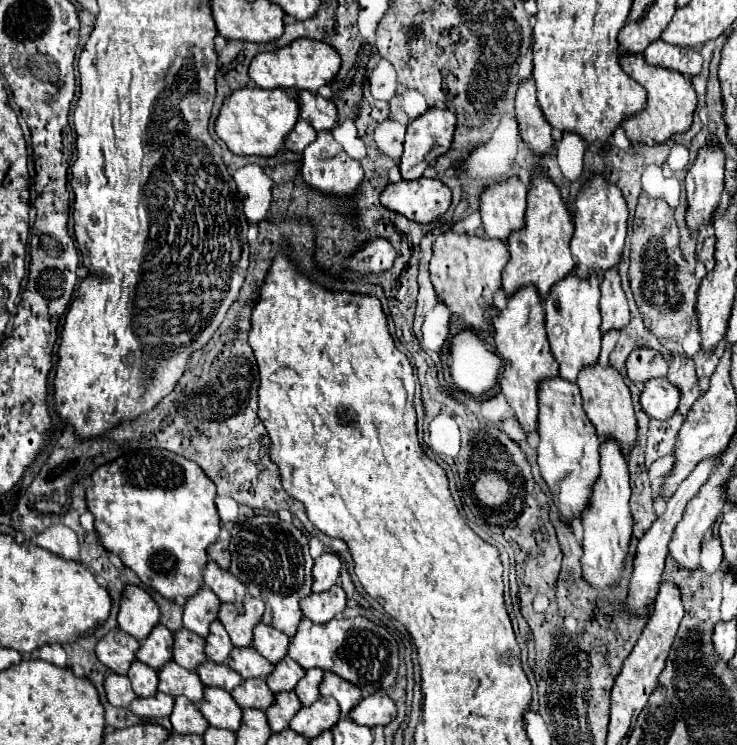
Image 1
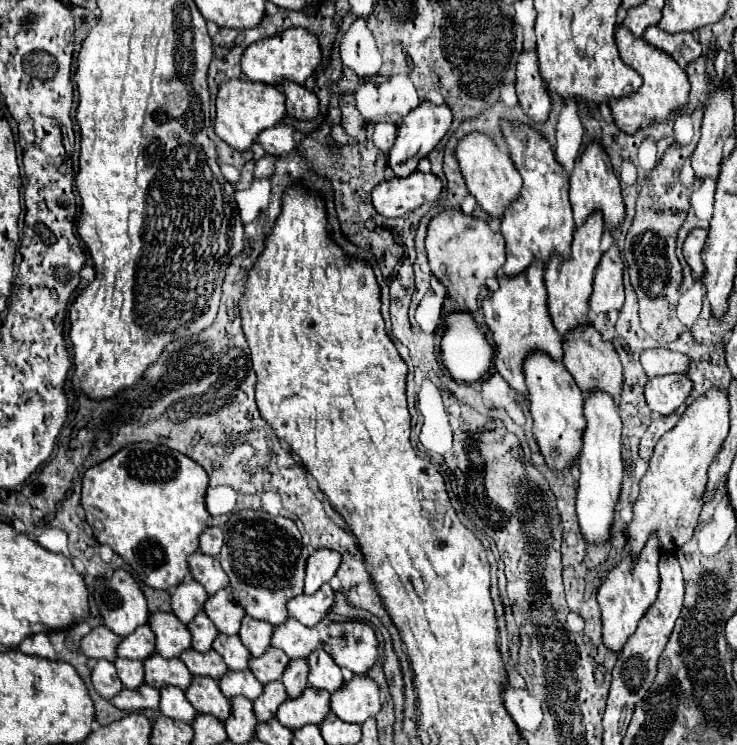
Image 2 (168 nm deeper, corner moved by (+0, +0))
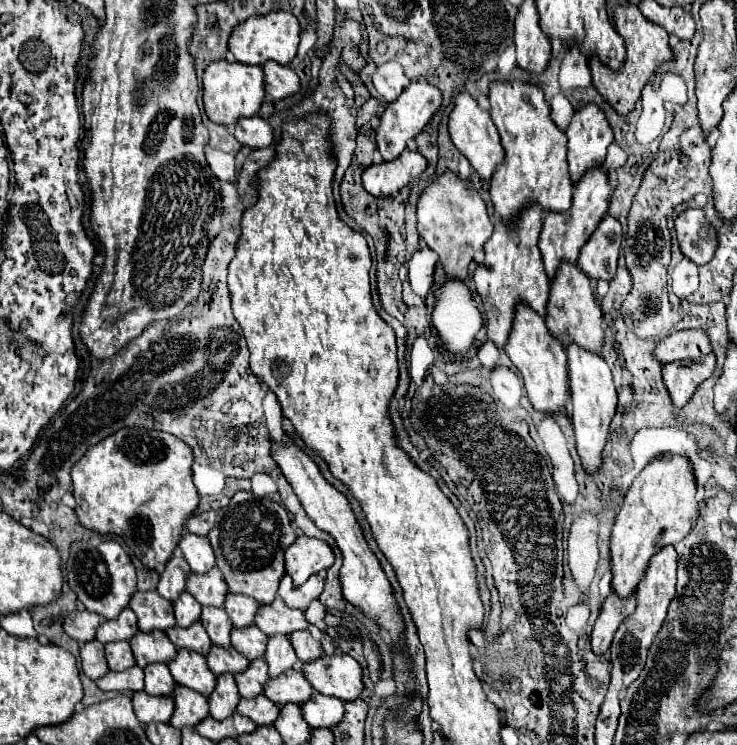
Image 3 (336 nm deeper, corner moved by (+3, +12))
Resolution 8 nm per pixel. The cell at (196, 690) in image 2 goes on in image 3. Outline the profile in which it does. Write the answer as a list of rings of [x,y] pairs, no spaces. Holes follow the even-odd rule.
[[[179,650],[173,664],[169,662],[169,670],[177,684],[195,690],[203,696],[209,696],[217,684],[217,678],[207,668],[205,656],[189,650]]]

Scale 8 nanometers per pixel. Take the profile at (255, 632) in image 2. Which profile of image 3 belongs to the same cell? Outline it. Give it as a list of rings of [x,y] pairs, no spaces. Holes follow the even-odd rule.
[[[227,594],[225,600],[225,610],[233,622],[235,628],[247,628],[255,622],[255,616],[259,612],[261,604],[257,604],[257,600],[249,598],[249,596],[241,596],[241,594]]]

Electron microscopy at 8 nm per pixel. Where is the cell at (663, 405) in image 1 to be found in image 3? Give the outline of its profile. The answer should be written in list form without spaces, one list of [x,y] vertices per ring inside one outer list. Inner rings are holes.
[[[713,354],[701,356],[699,360],[689,360],[689,362],[661,364],[663,384],[677,410],[683,408],[693,396],[693,392],[697,390],[697,386],[713,374],[713,368],[715,368]]]

